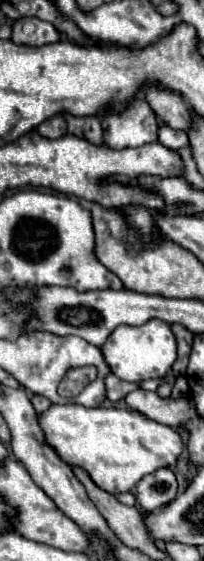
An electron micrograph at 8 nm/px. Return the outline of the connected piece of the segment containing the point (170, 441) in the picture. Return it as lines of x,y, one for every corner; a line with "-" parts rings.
54,404
40,414
40,426
48,444
66,464
84,468
90,478
110,494
132,490
146,474
172,466
184,450
182,438
174,428
154,422
136,410

